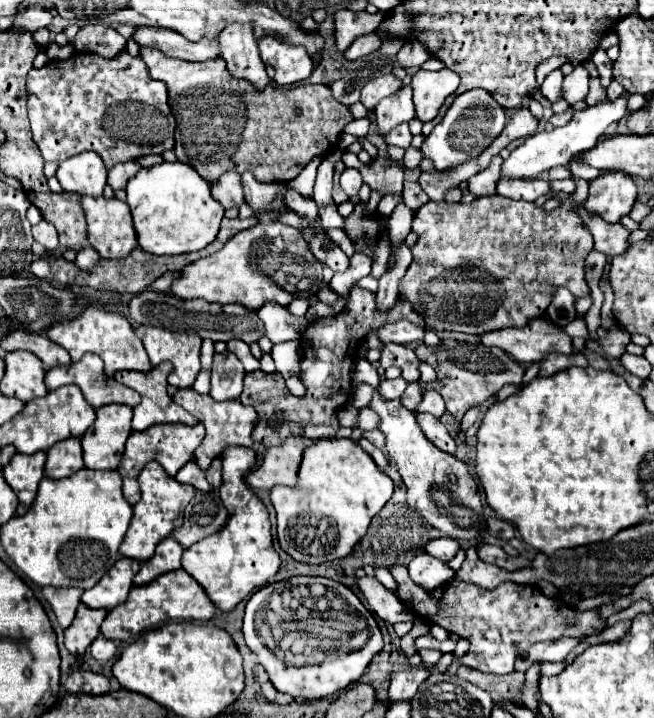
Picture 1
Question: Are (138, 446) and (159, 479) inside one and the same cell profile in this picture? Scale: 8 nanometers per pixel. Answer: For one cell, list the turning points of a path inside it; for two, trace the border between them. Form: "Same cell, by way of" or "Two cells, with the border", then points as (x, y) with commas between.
Two cells, with the border (132, 505), (137, 504), (140, 500), (138, 477), (149, 462), (157, 461), (164, 467), (167, 474), (175, 477)

